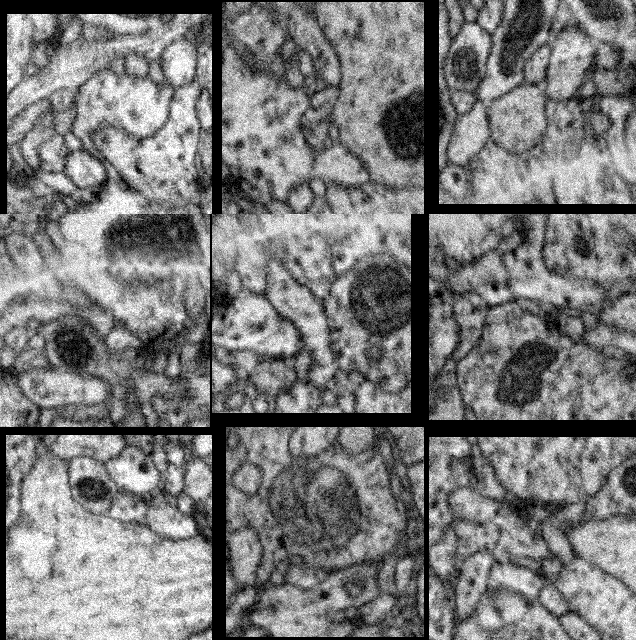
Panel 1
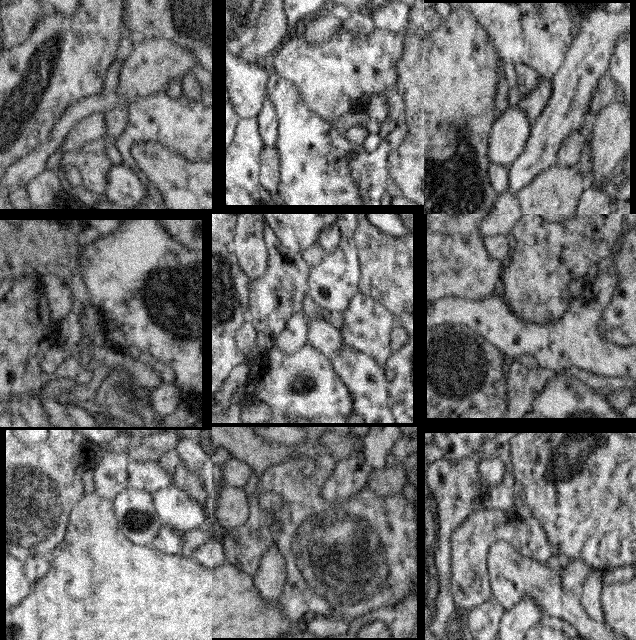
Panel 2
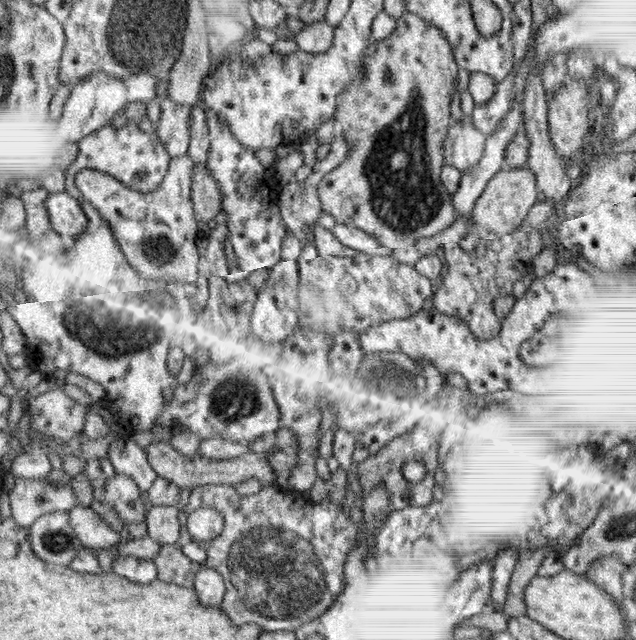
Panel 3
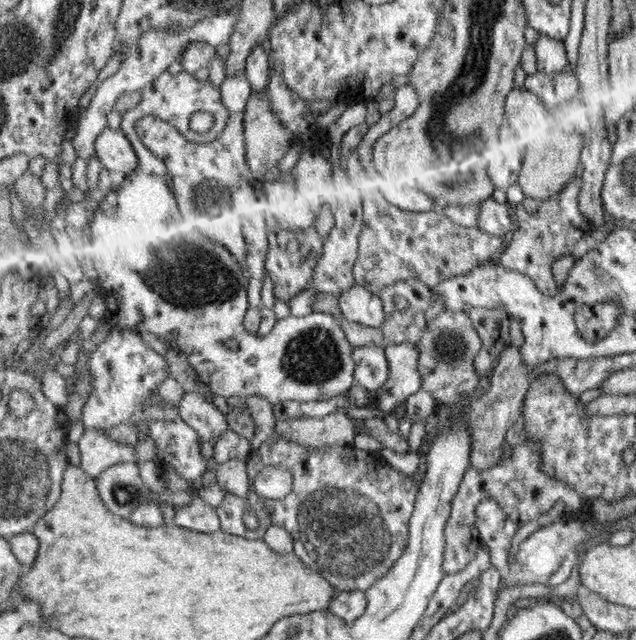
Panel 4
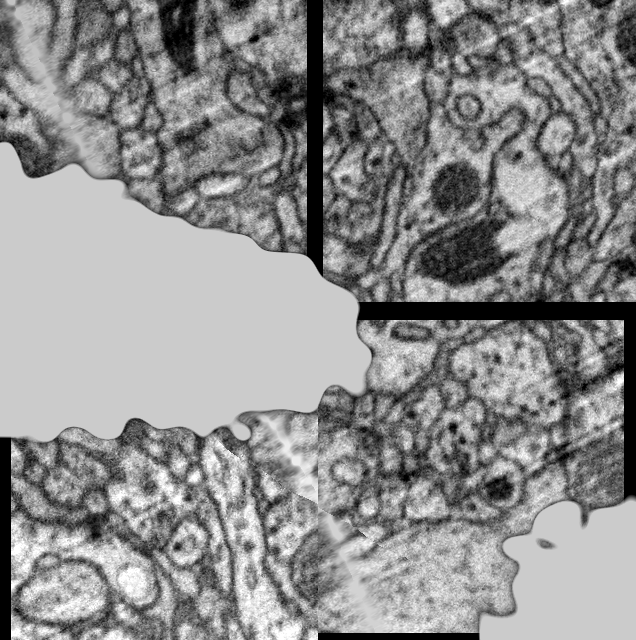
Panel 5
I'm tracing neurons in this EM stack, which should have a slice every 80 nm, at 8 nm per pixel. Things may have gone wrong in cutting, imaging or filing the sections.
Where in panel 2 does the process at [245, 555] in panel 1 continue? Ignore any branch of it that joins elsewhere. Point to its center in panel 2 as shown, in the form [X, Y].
[269, 578]

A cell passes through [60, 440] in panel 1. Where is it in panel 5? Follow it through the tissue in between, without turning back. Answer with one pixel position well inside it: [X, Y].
[530, 452]

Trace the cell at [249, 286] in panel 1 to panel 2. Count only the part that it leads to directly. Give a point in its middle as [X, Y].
[327, 340]

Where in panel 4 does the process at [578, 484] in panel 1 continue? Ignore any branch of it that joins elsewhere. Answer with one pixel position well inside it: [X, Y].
[586, 454]

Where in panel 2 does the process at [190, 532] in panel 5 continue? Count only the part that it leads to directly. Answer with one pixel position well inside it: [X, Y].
[511, 577]

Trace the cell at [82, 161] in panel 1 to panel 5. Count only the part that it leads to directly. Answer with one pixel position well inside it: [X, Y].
[556, 138]

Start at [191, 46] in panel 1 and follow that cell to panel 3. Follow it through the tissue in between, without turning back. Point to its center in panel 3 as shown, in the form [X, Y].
[173, 131]

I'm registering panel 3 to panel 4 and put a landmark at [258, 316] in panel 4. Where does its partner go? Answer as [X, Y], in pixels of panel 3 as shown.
[181, 360]

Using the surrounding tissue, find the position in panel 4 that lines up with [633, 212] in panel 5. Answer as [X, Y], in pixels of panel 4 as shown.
[30, 222]

